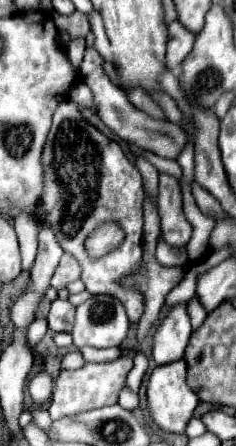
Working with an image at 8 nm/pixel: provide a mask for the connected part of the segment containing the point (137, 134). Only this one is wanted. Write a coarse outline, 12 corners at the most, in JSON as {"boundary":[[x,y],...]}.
{"boundary":[[86,49],[82,79],[124,141],[176,161],[188,135],[138,111]]}

